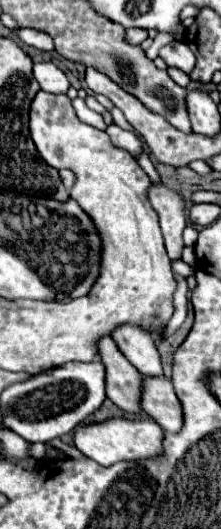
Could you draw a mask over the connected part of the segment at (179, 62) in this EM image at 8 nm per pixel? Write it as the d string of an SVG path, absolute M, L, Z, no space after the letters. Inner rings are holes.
M169 42L159 50L159 56L167 62L167 66L179 68L185 74L191 74L195 66L195 54L189 50L189 46L185 46L185 42Z

